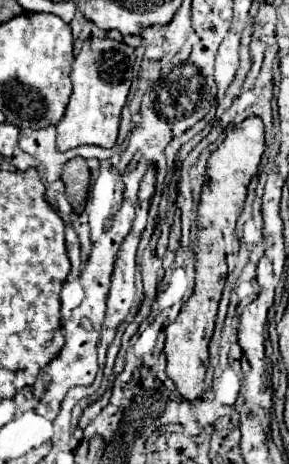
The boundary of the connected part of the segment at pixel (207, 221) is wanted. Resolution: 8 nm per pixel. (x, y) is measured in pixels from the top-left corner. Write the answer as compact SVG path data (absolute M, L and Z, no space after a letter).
M249 117L235 125L227 133L225 141L207 161L207 183L201 191L199 203L199 231L195 247L195 291L181 307L179 317L165 329L165 355L167 377L177 385L177 391L193 401L203 393L203 381L209 367L209 339L213 335L217 305L227 277L227 255L239 251L239 239L235 235L235 223L243 211L247 197L247 185L257 175L257 167L263 155L263 123L259 117Z

